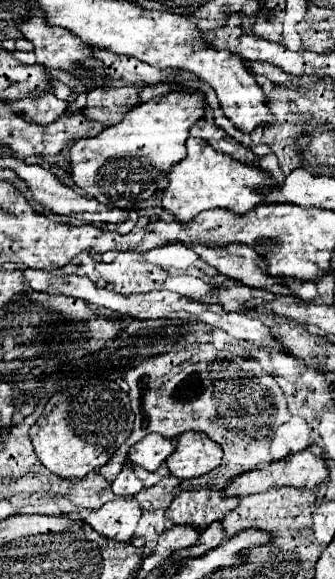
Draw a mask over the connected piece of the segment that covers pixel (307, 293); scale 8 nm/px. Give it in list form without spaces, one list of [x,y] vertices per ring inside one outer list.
[[[290,279],[290,281],[284,281],[284,285],[290,287],[292,293],[298,295],[302,301],[314,301],[314,299],[318,297],[318,293],[316,293],[316,283],[312,283],[312,281],[302,281],[302,283],[296,281],[296,283],[294,283],[294,279]]]

